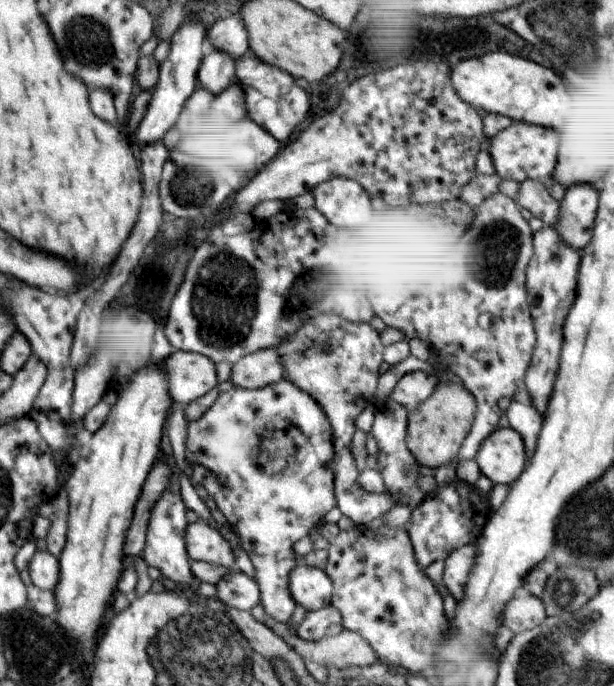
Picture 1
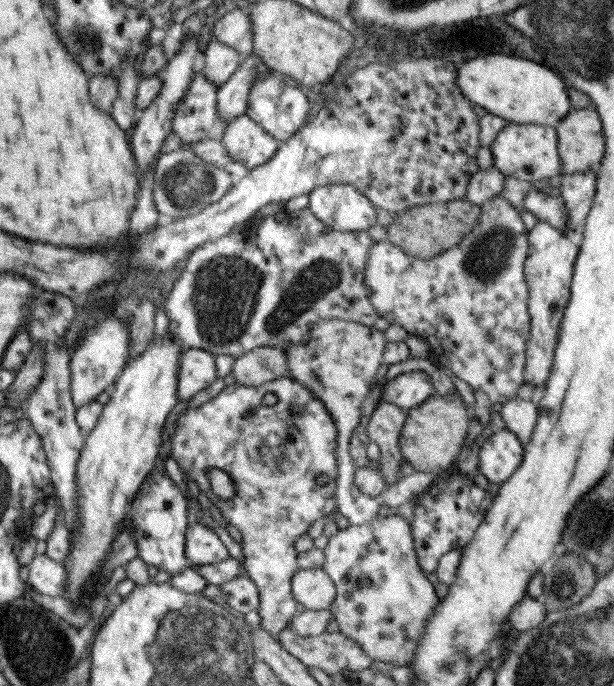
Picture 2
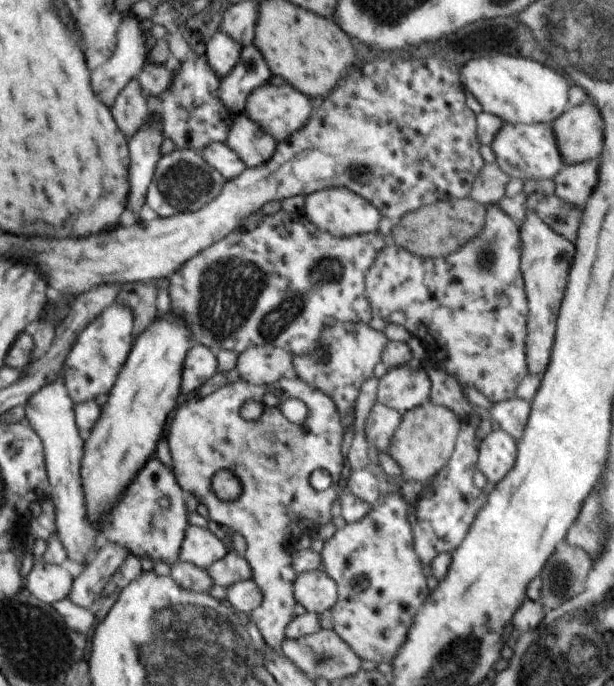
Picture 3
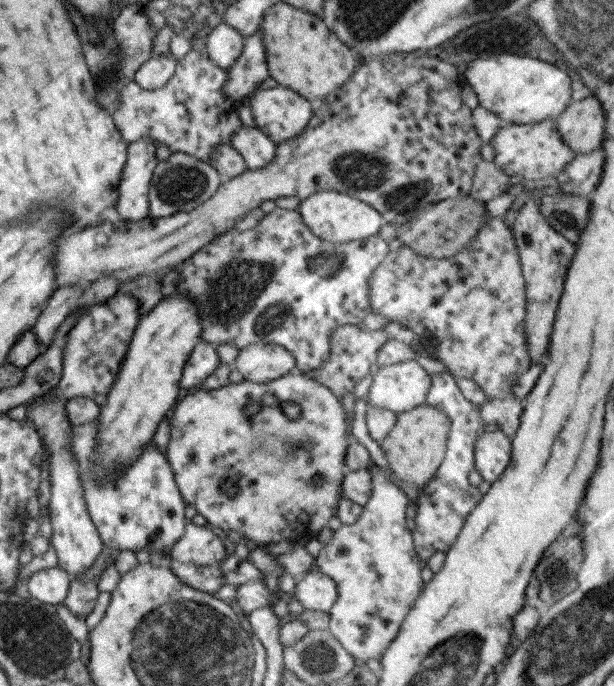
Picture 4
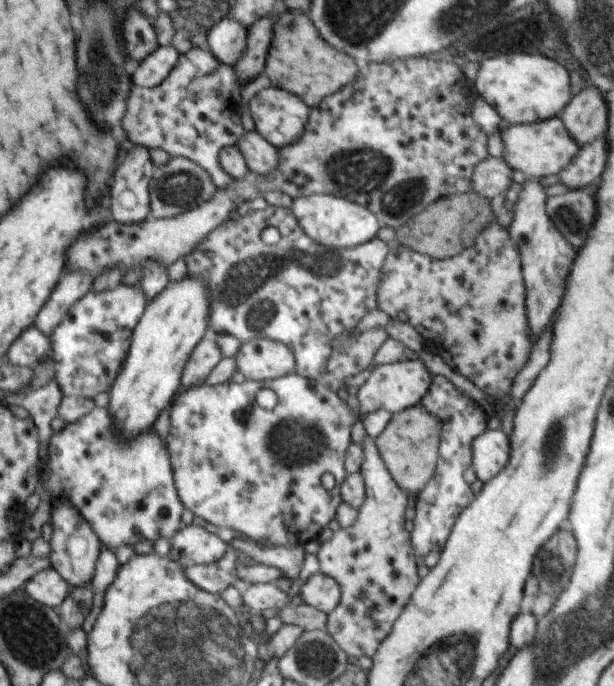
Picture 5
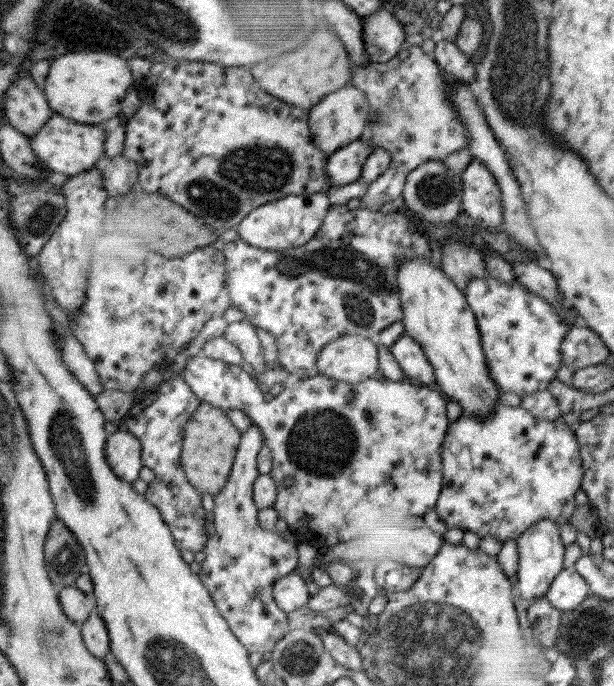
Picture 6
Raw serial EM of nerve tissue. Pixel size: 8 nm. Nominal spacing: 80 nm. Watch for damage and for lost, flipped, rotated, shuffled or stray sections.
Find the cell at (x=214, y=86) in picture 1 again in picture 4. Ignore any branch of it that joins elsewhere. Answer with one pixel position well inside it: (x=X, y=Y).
(x=224, y=46)

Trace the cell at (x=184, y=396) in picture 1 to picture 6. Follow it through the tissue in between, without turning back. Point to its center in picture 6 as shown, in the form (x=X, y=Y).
(x=412, y=362)

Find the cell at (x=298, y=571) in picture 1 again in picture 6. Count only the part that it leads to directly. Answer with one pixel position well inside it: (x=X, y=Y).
(x=290, y=594)

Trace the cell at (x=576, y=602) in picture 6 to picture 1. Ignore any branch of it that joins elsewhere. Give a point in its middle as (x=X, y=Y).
(x=44, y=568)

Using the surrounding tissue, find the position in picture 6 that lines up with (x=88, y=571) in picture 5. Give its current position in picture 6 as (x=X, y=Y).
(x=525, y=571)

